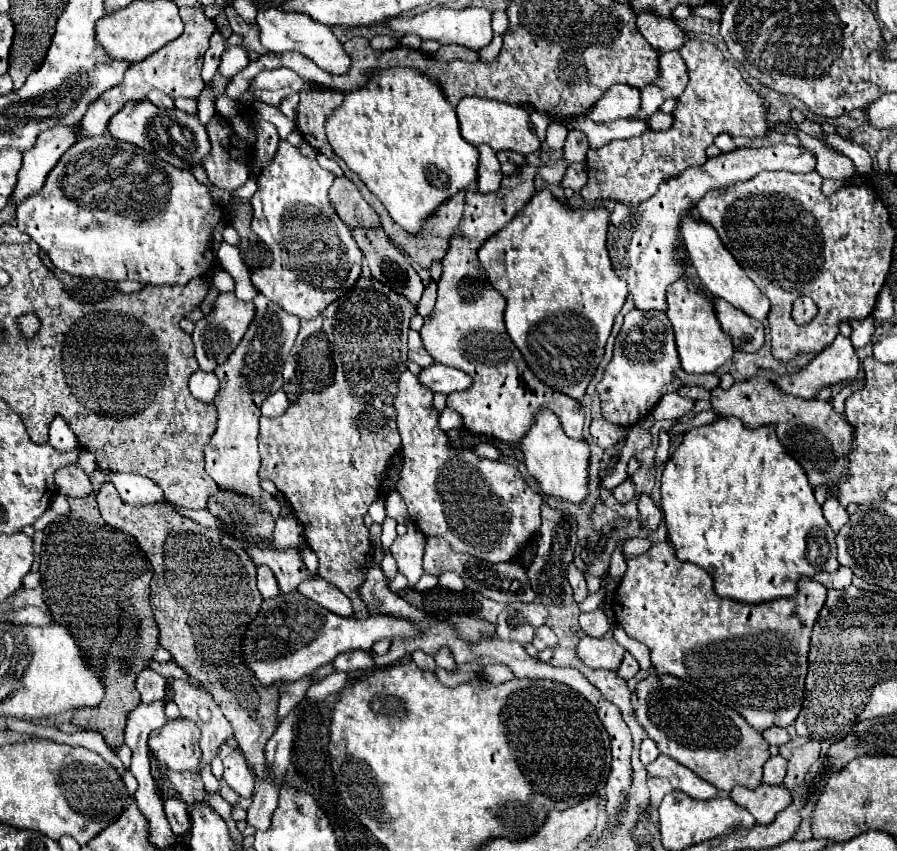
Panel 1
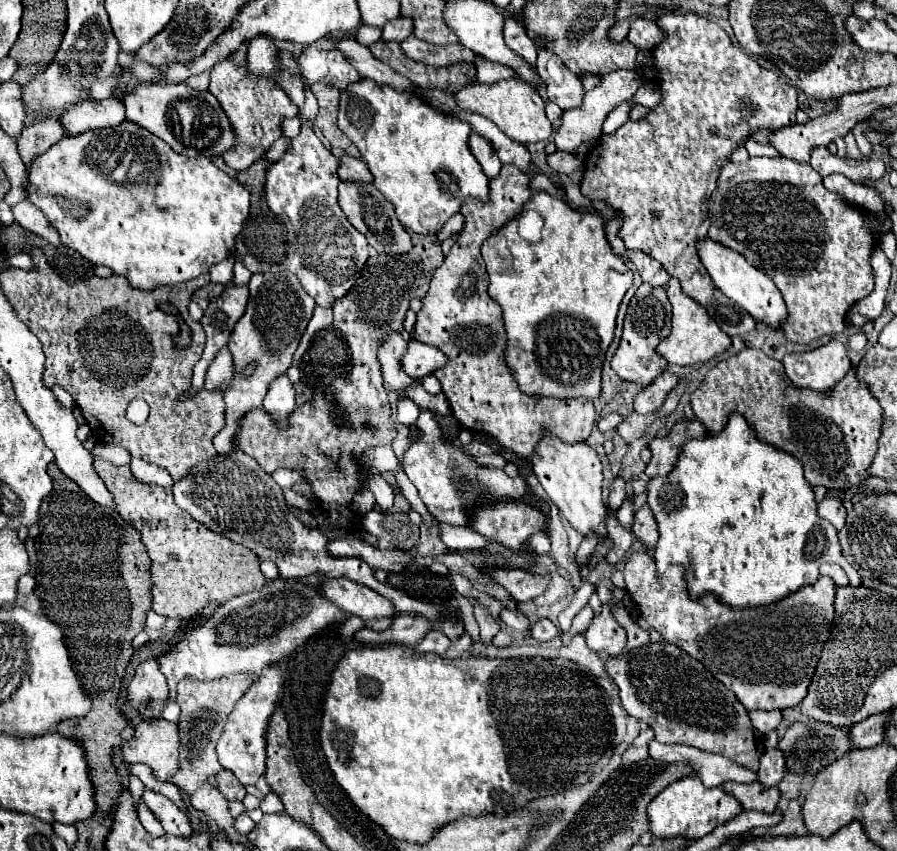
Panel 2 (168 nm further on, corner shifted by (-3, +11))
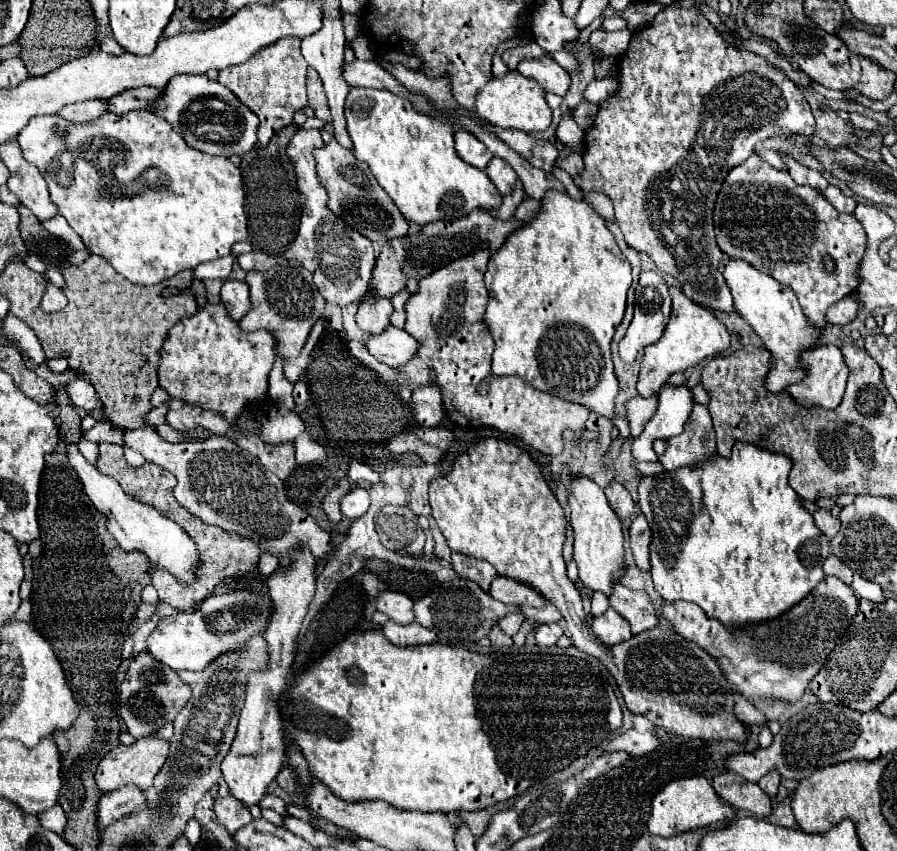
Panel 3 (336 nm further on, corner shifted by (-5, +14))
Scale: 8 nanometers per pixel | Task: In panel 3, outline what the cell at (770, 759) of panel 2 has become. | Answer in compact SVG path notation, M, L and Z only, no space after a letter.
M769 770L769 774L765 774L765 776L759 780L759 786L761 786L769 796L775 798L777 788L779 788L779 782L781 782L779 772L777 772L777 770Z

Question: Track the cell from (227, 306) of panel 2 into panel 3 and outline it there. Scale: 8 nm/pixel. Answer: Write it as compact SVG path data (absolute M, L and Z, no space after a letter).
M225 280L223 288L221 288L221 302L225 304L225 310L229 312L229 316L237 322L241 320L241 316L245 316L251 308L249 302L249 286L245 282L237 282L237 280Z

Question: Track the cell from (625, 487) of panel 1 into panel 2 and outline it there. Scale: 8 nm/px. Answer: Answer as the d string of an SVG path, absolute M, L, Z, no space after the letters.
M615 477L613 483L611 483L611 487L609 487L609 499L607 499L609 507L611 509L619 509L621 503L623 503L623 499L625 499L625 495L627 495L625 479L623 477Z

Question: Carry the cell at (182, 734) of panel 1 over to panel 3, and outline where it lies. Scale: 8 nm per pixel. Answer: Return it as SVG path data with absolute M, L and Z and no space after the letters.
M145 736L131 746L119 744L111 752L107 752L107 756L99 762L99 768L95 774L97 786L101 786L101 792L105 792L105 794L113 792L121 786L127 786L127 784L133 784L133 786L139 786L141 790L147 790L149 786L153 786L153 778L163 768L167 754L169 754L169 742L163 738L157 738L157 736Z

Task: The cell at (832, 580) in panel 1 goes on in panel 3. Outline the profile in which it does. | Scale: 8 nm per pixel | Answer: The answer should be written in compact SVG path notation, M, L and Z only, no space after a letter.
M833 554L823 562L823 572L825 572L827 576L837 576L837 578L841 578L845 584L851 584L851 582L853 582L851 570L849 570L839 558L835 558Z

